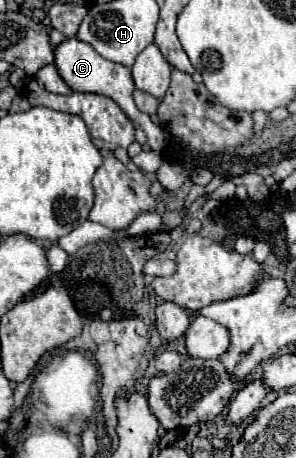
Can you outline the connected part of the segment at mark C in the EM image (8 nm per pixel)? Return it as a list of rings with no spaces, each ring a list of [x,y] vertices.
[[[68,38],[68,40],[64,40],[64,42],[54,50],[54,58],[56,58],[54,64],[56,64],[56,68],[58,68],[58,74],[62,76],[62,80],[64,80],[74,92],[94,92],[94,94],[102,94],[102,96],[112,98],[112,100],[120,106],[120,110],[122,110],[132,122],[136,122],[136,124],[146,132],[148,146],[150,146],[154,152],[162,152],[162,148],[166,146],[170,134],[168,134],[164,128],[152,124],[150,116],[148,116],[148,114],[142,114],[142,112],[134,106],[134,100],[132,100],[134,80],[132,80],[130,68],[102,58],[88,42],[82,42],[82,40],[78,40],[78,38]]]

